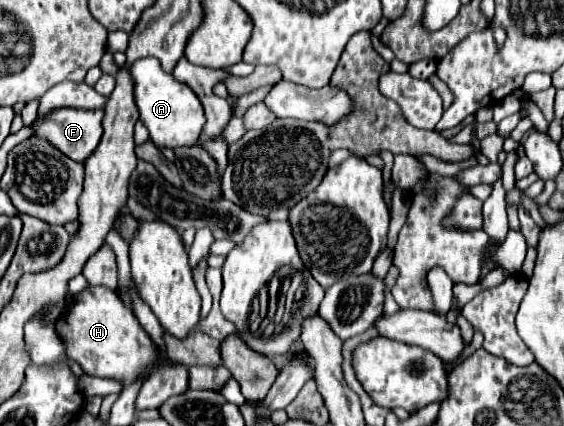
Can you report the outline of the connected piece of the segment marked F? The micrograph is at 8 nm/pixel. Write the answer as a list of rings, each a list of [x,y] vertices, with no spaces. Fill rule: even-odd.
[[[54,108],[46,118],[36,120],[32,124],[32,136],[34,138],[44,138],[52,146],[56,146],[62,154],[72,158],[74,162],[84,162],[98,146],[102,138],[102,118],[104,118],[104,108],[96,110],[84,110],[84,108]]]

